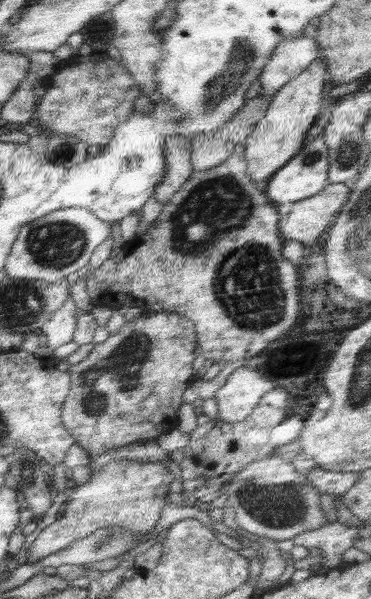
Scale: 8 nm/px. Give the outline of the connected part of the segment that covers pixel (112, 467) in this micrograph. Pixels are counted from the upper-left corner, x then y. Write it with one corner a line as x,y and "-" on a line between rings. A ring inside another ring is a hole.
121,458
121,460
111,460
107,462
107,465
101,469
97,468
97,470
95,470
95,468
90,468
90,470
91,478
89,478
85,484
68,491
68,498
56,521
45,527
33,543
27,546
26,557
29,562
39,561
39,559
47,557
47,555
51,555
51,553
57,553
57,551
69,547
73,541
83,539
83,537
89,537
95,529
101,527
113,527
113,525
117,525
119,529
137,533
137,537
141,537
141,535
147,535
147,533
157,525
162,510
166,507
165,495
157,495
157,489
159,489
161,485
169,483
165,477
167,477
170,472
162,462
142,462

